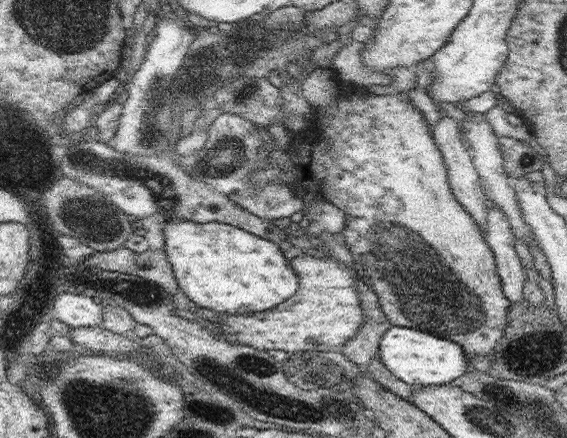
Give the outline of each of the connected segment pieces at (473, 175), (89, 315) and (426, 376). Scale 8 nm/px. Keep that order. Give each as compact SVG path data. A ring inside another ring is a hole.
M443 113L442 118L434 126L431 134L433 135L436 146L441 150L444 162L447 168L449 184L456 200L464 207L464 210L472 216L476 224L480 226L482 234L486 235L486 226L488 226L487 216L490 209L490 203L484 192L482 181L476 167L473 163L470 149L465 148L460 137L461 124Z
M70 292L59 294L54 300L52 311L54 318L69 327L102 326L104 322L103 307L83 294L77 295Z
M391 325L380 341L377 355L396 378L413 387L446 385L472 369L460 344L404 326Z

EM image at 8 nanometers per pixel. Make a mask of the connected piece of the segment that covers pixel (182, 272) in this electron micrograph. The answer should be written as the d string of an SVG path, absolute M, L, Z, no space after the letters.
M222 222L164 224L165 253L181 290L198 306L222 314L250 314L294 296L299 278L276 243Z

